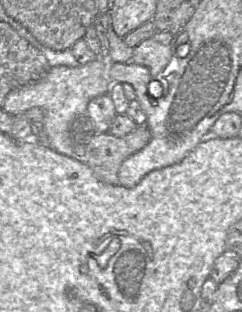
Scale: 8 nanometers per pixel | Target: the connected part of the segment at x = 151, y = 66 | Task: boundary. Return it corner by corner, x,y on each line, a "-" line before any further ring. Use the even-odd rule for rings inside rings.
157,31
154,36
133,48
132,62
148,68
153,80
171,59
172,39
170,32

